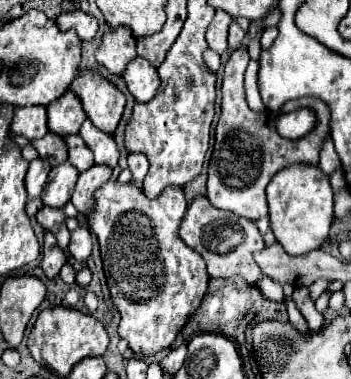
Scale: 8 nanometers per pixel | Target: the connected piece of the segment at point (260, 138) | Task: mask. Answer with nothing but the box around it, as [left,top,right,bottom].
[207,45,329,221]

